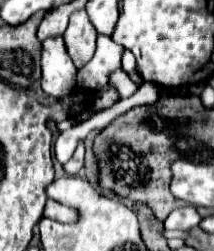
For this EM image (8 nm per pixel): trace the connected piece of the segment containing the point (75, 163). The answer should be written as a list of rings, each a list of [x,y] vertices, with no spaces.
[[[79,146],[75,150],[75,154],[71,156],[71,160],[67,164],[63,164],[63,168],[65,168],[67,174],[77,174],[83,168],[83,146]]]

